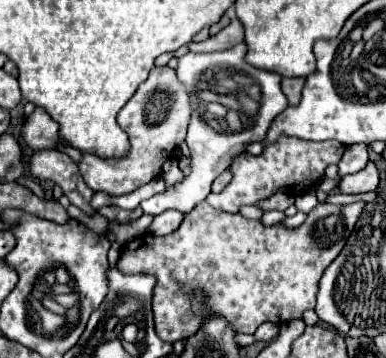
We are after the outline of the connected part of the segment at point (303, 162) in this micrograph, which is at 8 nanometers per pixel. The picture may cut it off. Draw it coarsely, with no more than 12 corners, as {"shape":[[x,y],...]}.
{"shape":[[279,137],[239,155],[207,203],[237,213],[277,191],[323,179],[345,147]]}

